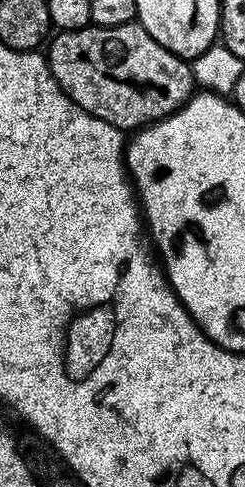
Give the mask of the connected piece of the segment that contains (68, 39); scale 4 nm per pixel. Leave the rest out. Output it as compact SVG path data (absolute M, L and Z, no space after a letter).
M138 22L117 27L99 27L92 24L83 30L58 31L50 39L47 49L45 57L52 76L68 97L93 117L110 122L122 132L136 131L177 112L195 90L195 87L193 88L195 74L190 63L155 42Z

